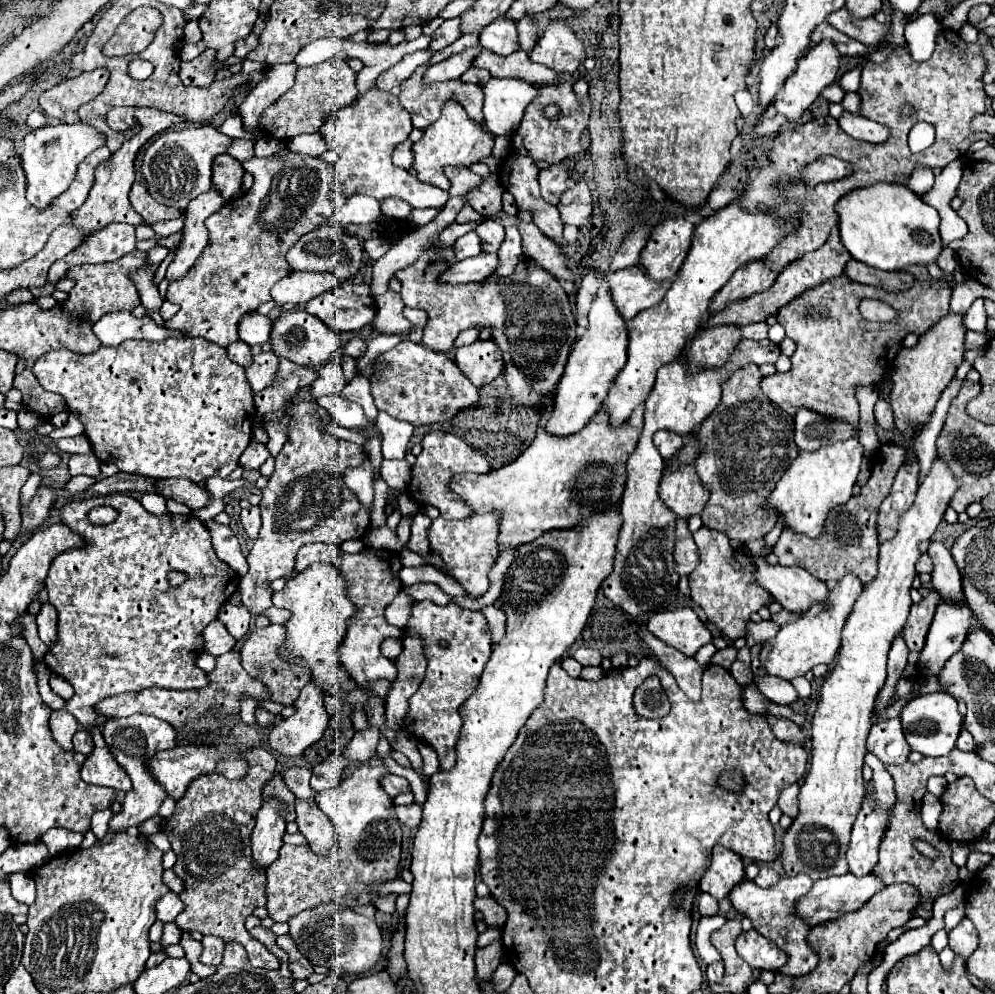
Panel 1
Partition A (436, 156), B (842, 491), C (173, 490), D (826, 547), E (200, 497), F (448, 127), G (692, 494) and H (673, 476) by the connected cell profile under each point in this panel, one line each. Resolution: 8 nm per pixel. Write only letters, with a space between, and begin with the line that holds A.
A F
B
C E
D
G H

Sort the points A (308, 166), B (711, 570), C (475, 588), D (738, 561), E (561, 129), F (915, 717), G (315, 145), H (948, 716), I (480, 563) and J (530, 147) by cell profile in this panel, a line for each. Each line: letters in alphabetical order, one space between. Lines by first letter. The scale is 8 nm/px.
A
B D
C I
E J
F H
G

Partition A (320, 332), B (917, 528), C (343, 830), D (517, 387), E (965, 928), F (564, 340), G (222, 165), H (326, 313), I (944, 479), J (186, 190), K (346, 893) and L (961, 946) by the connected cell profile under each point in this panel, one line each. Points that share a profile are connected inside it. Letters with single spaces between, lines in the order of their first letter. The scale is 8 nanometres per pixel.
A
B I
C K
D F
E L
G
H
J

